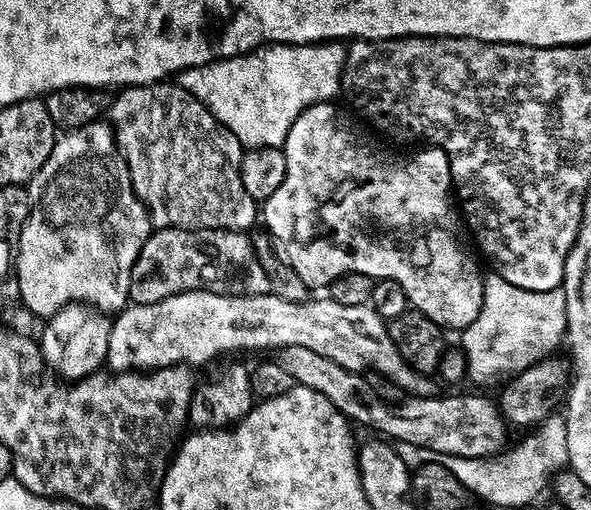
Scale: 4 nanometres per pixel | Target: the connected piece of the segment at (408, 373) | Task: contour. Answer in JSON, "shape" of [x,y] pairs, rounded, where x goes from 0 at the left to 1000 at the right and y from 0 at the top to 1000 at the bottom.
{"shape":[[[305,571],[299,578],[281,582],[266,594],[223,594],[201,612],[190,625],[190,643],[186,645],[186,676],[183,678],[183,700],[179,720],[190,731],[249,731],[252,727],[266,727],[271,720],[301,720],[306,716],[333,716],[332,712],[352,712],[357,704],[365,704],[371,696],[379,696],[384,688],[447,688],[452,680],[472,684],[489,680],[491,676],[513,676],[516,684],[525,684],[531,692],[540,692],[543,700],[558,700],[558,708],[572,708],[572,716],[579,716],[579,724],[592,724],[594,727],[636,729],[653,739],[658,747],[672,751],[684,771],[702,778],[707,775],[734,775],[739,773],[739,745],[736,741],[716,735],[711,727],[702,727],[689,708],[673,692],[673,684],[667,676],[667,669],[660,669],[660,653],[651,625],[640,622],[640,614],[633,614],[628,598],[579,598],[562,584],[535,582],[523,584],[518,594],[499,594],[491,588],[479,588],[460,576],[452,578],[371,578],[360,571]]]}

